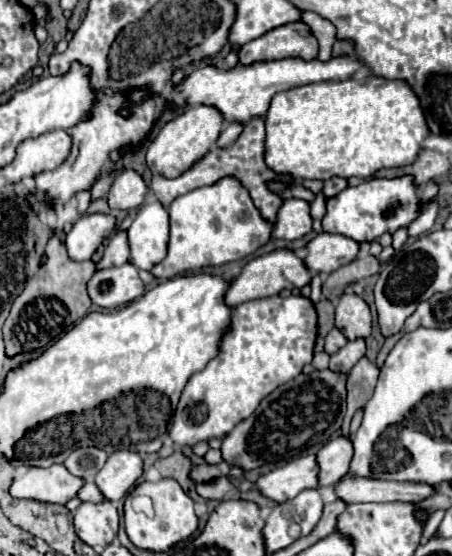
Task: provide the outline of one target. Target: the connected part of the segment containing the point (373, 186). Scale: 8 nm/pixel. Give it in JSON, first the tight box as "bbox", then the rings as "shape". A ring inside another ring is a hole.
{"bbox":[322,177,417,243],"shape":[[[397,177],[397,179],[369,179],[357,187],[347,187],[339,195],[327,199],[327,215],[322,219],[323,231],[351,237],[359,243],[375,241],[385,231],[395,233],[399,227],[407,227],[417,217],[417,189],[411,185],[411,177]]]}

